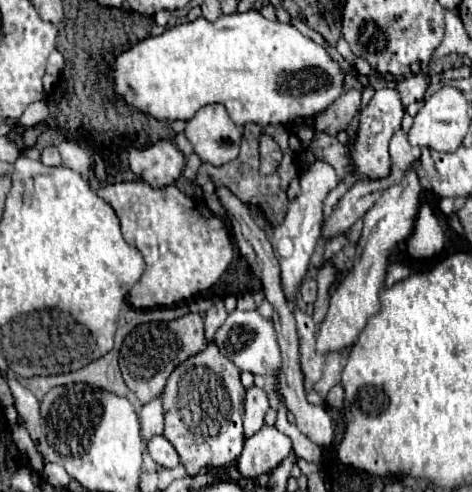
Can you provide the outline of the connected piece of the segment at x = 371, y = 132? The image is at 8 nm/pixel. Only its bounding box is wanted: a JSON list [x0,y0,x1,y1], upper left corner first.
[351,87,405,179]

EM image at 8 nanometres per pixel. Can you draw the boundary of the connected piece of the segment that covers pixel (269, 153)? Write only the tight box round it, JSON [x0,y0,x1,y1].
[259,135,281,175]

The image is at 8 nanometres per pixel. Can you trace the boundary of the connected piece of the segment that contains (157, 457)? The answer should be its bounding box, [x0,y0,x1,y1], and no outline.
[147,435,179,469]

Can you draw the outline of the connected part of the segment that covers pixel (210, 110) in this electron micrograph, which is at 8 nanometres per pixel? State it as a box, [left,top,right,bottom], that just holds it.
[185,105,243,167]

